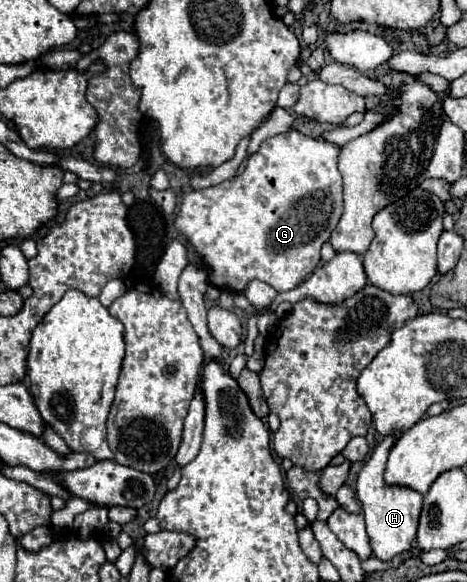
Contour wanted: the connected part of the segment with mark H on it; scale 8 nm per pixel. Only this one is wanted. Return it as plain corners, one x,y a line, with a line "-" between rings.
396,434
386,436
374,450
372,458
366,462
366,466
358,474
356,482
356,496
362,504
362,514
366,520
366,532
370,536
370,546
376,558
390,562
394,556
408,552
412,548
412,542
416,540
418,530
418,518
422,512
422,494
416,490
404,488
404,486
386,486
384,482
384,466
388,460
388,450
392,448
396,440

